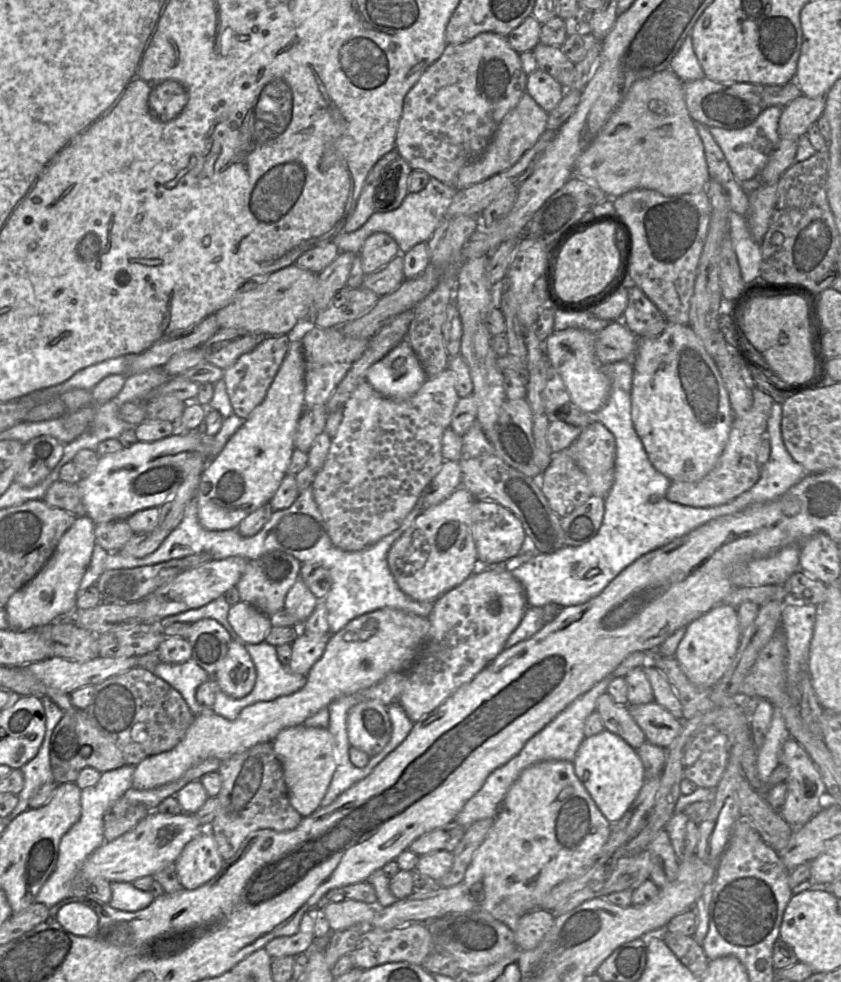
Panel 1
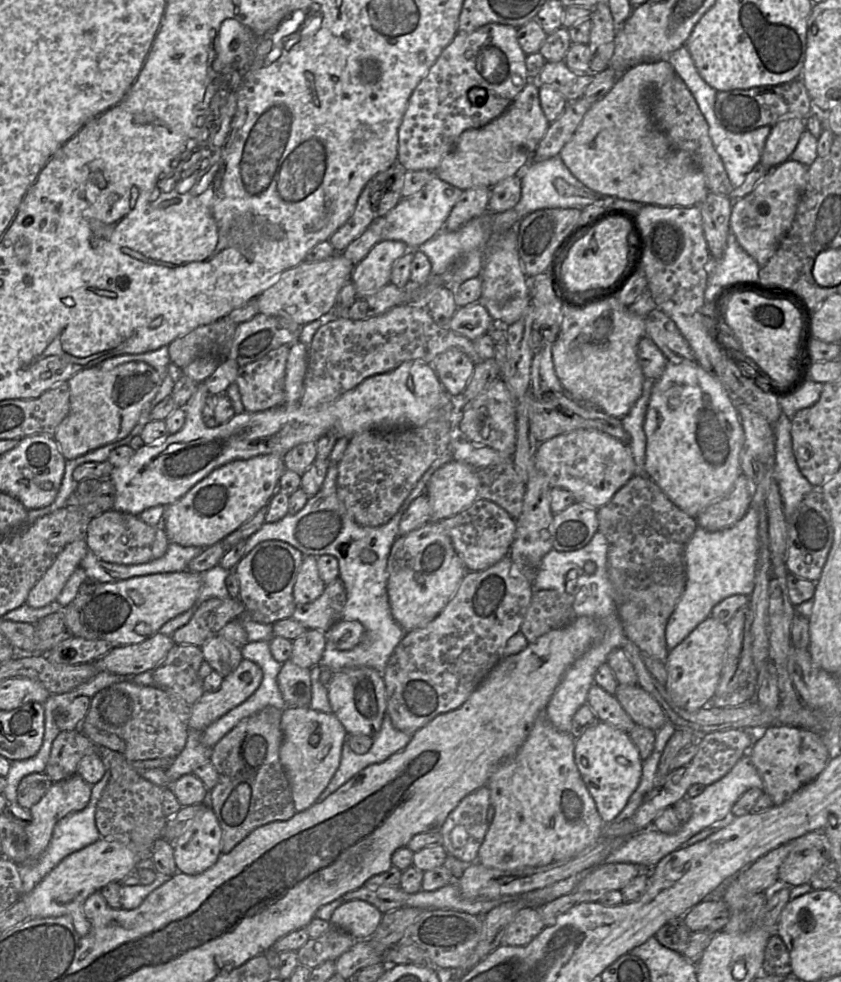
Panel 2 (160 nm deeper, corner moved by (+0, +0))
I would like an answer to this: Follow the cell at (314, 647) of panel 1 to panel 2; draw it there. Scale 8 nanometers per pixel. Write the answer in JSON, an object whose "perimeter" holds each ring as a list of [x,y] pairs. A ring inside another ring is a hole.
{"perimeter":[[[290,659],[279,671],[277,682],[287,707],[309,707],[312,697],[311,669],[302,668]]]}

